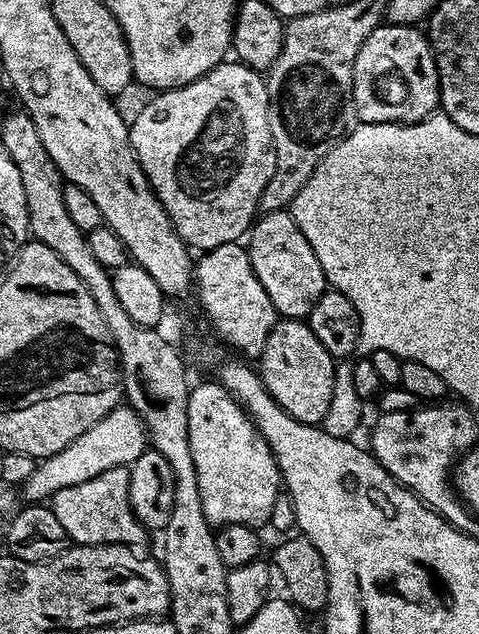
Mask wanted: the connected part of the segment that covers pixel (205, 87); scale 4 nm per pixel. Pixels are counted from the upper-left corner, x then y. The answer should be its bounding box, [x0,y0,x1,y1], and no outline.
[129,61,275,253]

